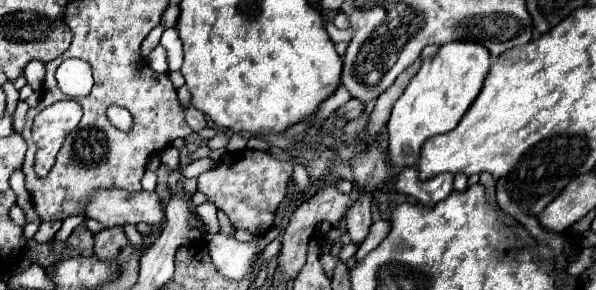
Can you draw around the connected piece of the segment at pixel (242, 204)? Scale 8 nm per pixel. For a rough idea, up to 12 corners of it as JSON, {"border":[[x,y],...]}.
{"border":[[226,152],[198,190],[236,230],[264,234],[294,164]]}

